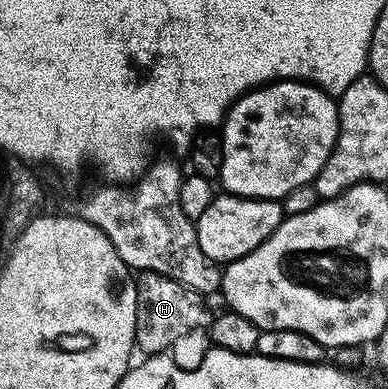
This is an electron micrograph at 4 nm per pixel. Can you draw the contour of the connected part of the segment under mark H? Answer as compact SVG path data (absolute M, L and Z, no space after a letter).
M138 271L137 309L135 310L135 348L145 356L169 352L172 344L192 334L196 328L208 329L214 313L205 305L206 297L193 288L183 286L174 276Z

